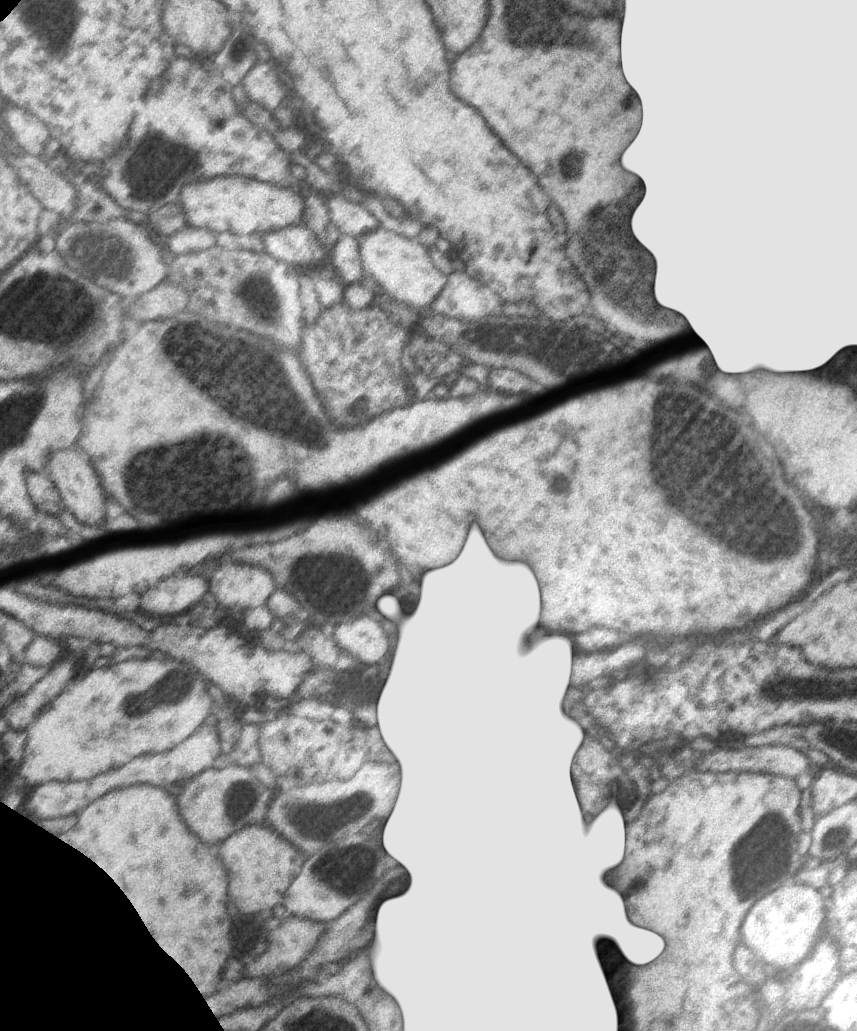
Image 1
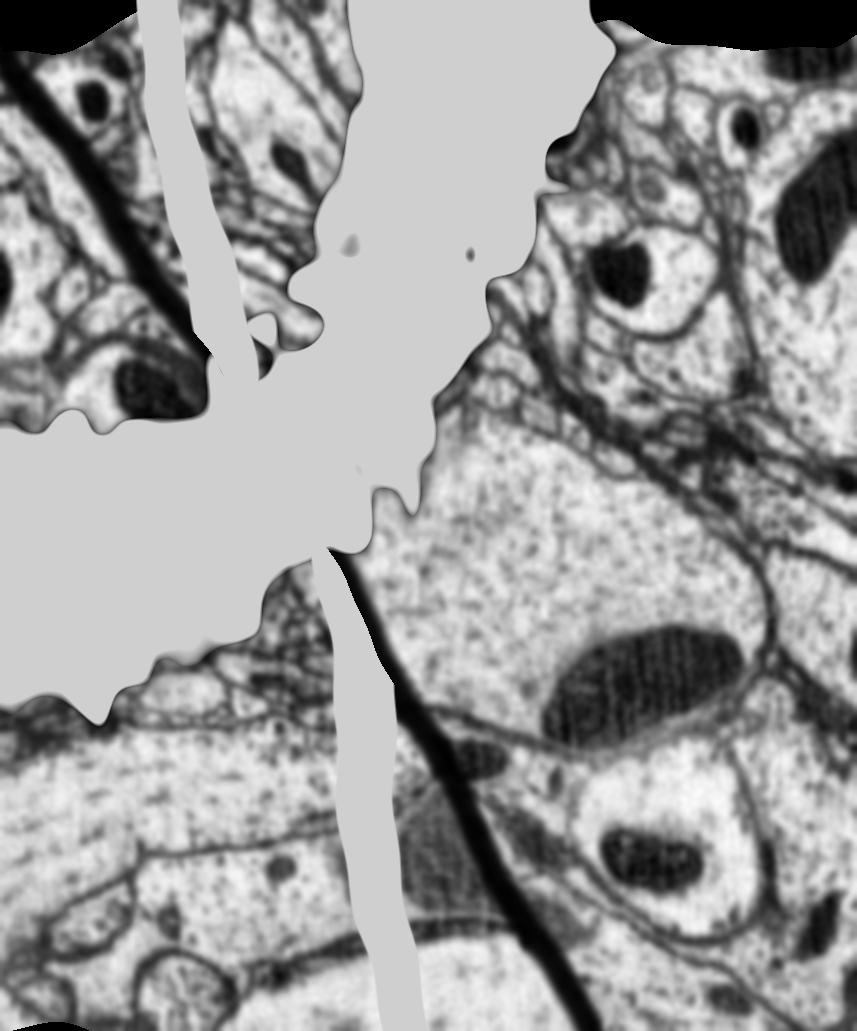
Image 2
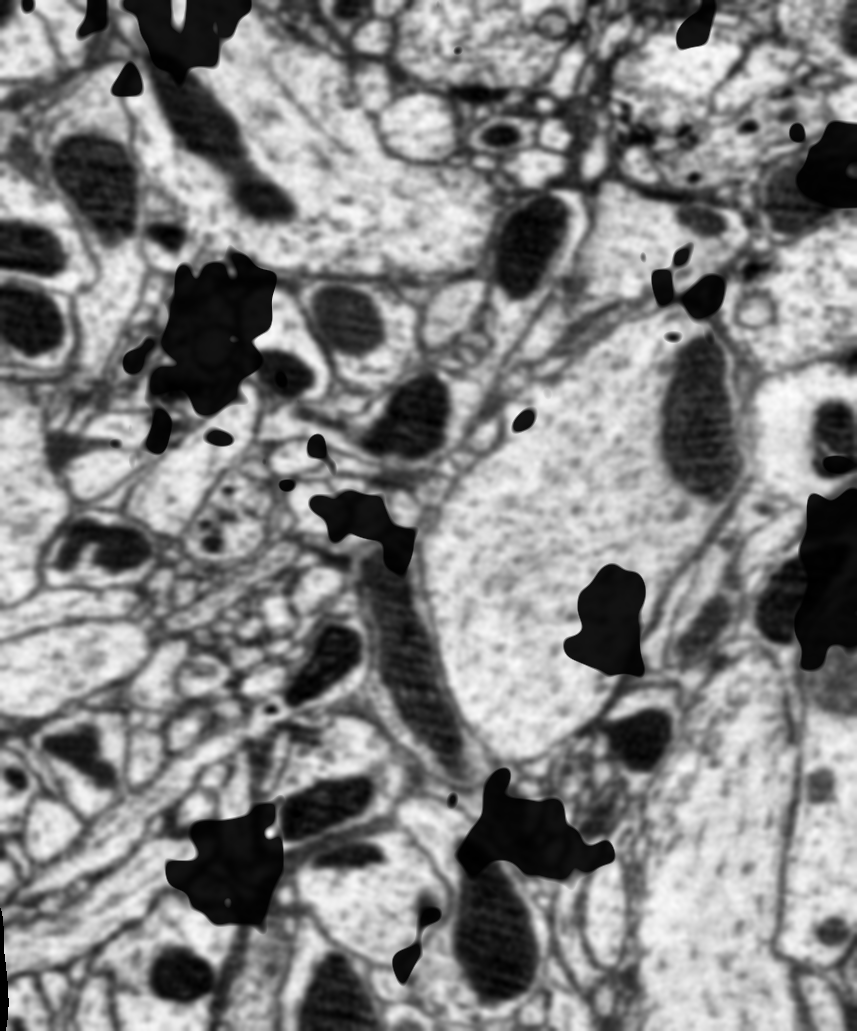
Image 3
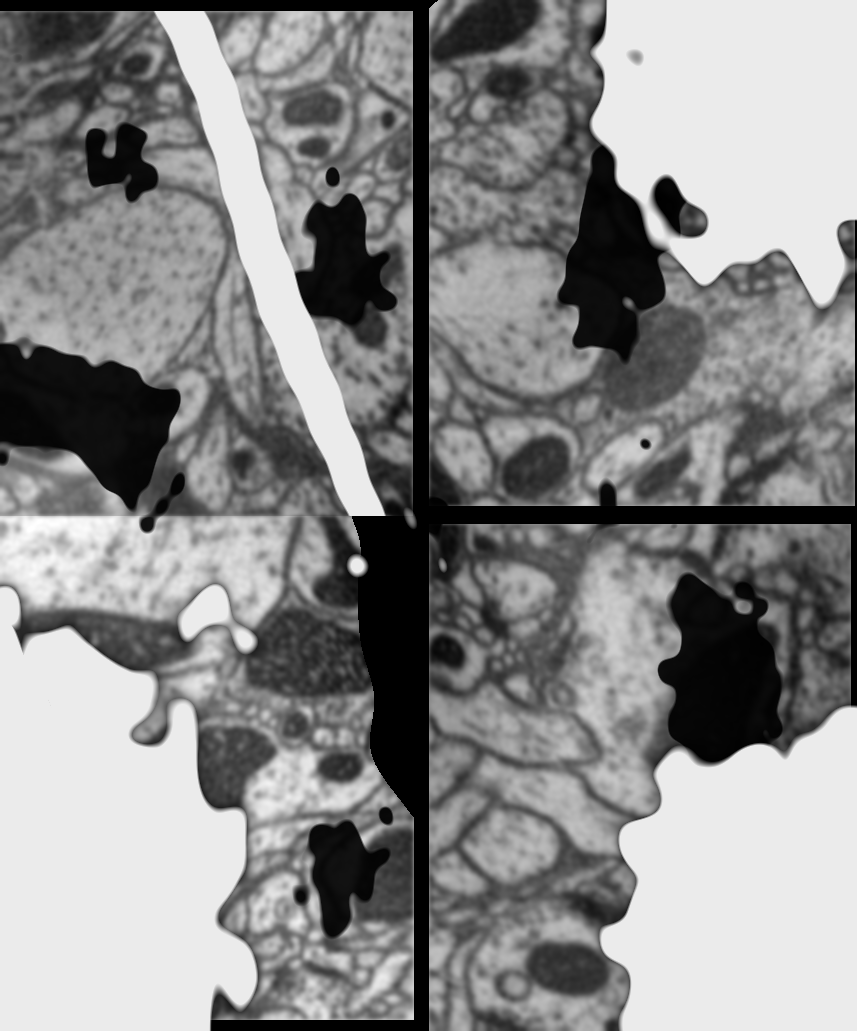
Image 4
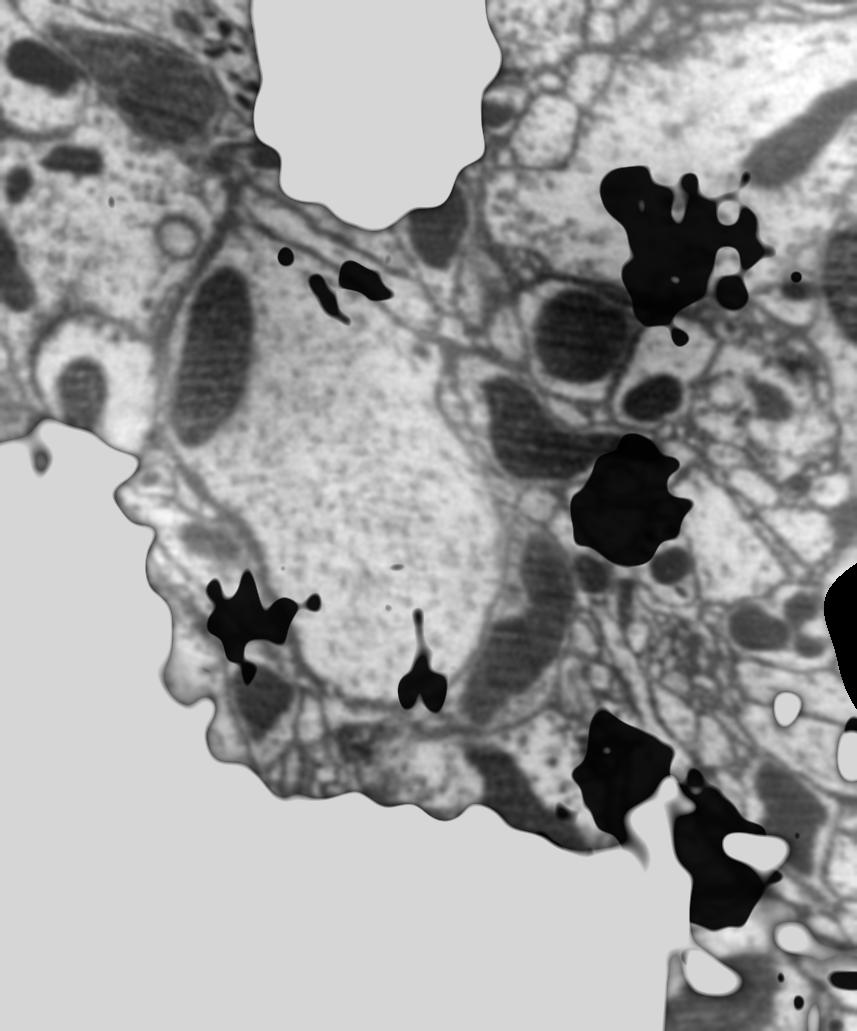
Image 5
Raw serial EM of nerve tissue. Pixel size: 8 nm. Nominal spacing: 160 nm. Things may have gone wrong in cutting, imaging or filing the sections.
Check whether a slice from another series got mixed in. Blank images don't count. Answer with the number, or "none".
4

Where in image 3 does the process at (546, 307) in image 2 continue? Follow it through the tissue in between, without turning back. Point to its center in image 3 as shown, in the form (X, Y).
(297, 455)

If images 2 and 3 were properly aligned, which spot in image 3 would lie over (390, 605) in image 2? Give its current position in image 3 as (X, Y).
(557, 645)

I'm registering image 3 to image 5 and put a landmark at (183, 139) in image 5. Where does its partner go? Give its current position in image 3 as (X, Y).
(773, 228)

